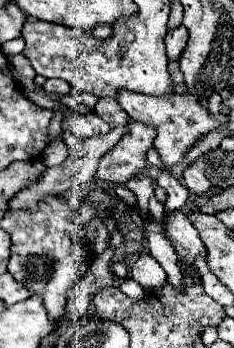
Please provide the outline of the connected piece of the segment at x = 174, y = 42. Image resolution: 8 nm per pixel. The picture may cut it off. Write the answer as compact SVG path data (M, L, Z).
M176 27L176 29L170 29L168 35L166 35L166 53L168 53L168 59L178 59L184 51L188 43L188 31L186 27Z

